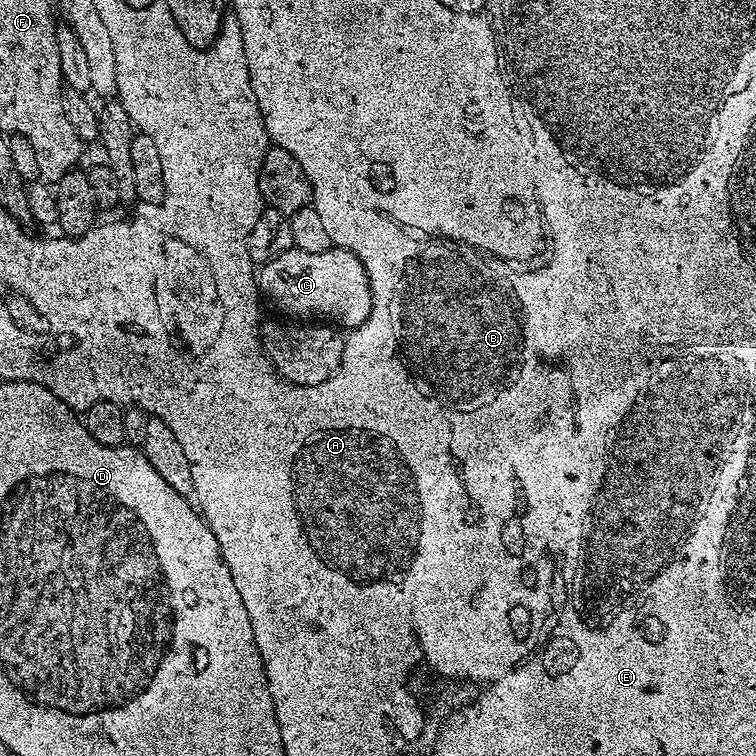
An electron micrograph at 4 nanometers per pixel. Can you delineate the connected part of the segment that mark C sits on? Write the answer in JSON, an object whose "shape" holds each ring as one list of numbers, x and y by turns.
{"shape":[[339,246,318,254,295,247,286,250,259,265,258,283,261,293,267,299,269,296,288,318,319,318,351,330,366,322,372,309,368,272,354,253]]}

